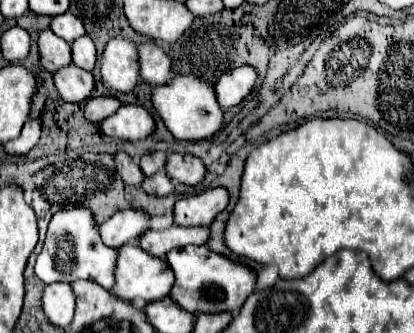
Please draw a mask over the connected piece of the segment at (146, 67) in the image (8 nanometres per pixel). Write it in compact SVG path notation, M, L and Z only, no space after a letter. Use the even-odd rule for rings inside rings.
M144 42L138 46L138 62L140 62L142 82L150 86L160 86L168 80L170 58L154 42Z

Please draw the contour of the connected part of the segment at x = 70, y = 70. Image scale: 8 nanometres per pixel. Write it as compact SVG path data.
M68 64L52 74L54 86L64 102L84 102L90 98L94 88L94 78L90 72L80 70L74 64Z

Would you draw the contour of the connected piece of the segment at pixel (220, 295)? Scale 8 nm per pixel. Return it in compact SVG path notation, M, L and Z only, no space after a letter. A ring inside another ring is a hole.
M184 246L170 250L166 254L166 264L174 272L174 286L170 290L170 298L184 310L196 314L218 314L218 312L232 312L236 314L244 300L254 292L256 274L240 262L232 262L208 246Z

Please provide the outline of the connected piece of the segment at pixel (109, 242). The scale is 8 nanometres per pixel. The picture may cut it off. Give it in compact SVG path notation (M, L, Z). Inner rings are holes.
M122 210L98 226L100 238L110 248L120 248L148 230L148 214L142 210Z

